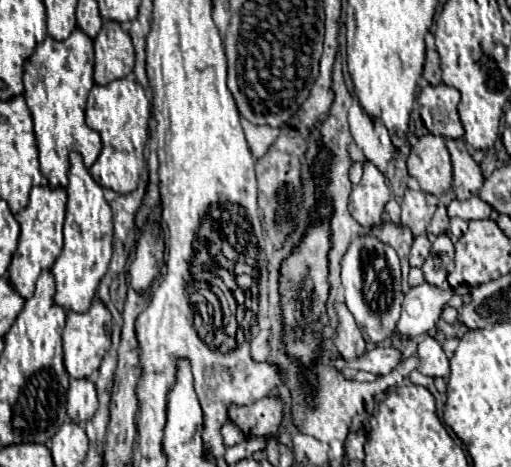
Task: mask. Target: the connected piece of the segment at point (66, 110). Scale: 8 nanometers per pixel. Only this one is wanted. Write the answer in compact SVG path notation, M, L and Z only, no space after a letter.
M75 28L67 40L55 40L47 36L39 44L39 48L35 48L31 58L25 62L23 84L25 84L25 100L35 124L41 172L51 186L67 186L69 152L71 150L79 152L87 168L97 160L101 152L99 134L91 130L85 122L87 94L95 84L93 40L81 28Z

